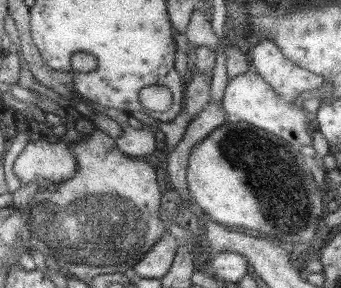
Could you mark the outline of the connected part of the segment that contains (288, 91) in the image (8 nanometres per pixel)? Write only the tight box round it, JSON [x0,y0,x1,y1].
[248,39,324,103]

